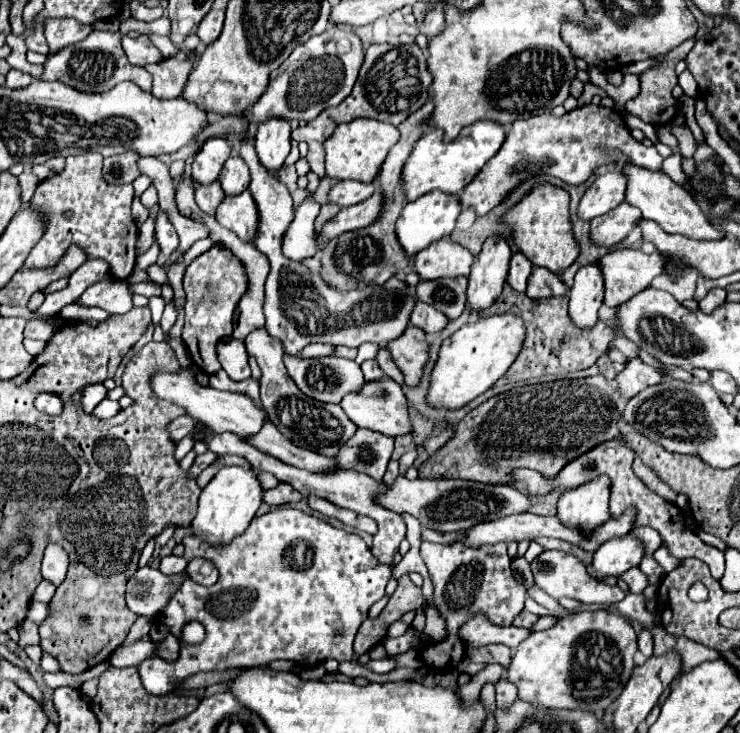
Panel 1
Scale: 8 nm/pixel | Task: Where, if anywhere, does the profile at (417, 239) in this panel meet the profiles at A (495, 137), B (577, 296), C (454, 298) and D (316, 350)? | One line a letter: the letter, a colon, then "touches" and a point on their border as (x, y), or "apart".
A: touches (431, 191)
B: apart
C: apart
D: apart

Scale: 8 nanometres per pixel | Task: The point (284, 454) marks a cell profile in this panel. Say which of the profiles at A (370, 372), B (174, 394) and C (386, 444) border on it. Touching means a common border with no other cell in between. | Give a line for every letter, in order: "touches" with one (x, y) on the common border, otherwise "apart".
A: apart
B: touches (257, 432)
C: touches (337, 463)

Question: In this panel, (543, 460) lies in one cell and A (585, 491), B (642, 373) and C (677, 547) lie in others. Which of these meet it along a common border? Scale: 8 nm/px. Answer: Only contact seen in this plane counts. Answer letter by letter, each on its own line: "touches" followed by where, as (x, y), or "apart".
A: apart
B: touches (617, 390)
C: touches (563, 465)

